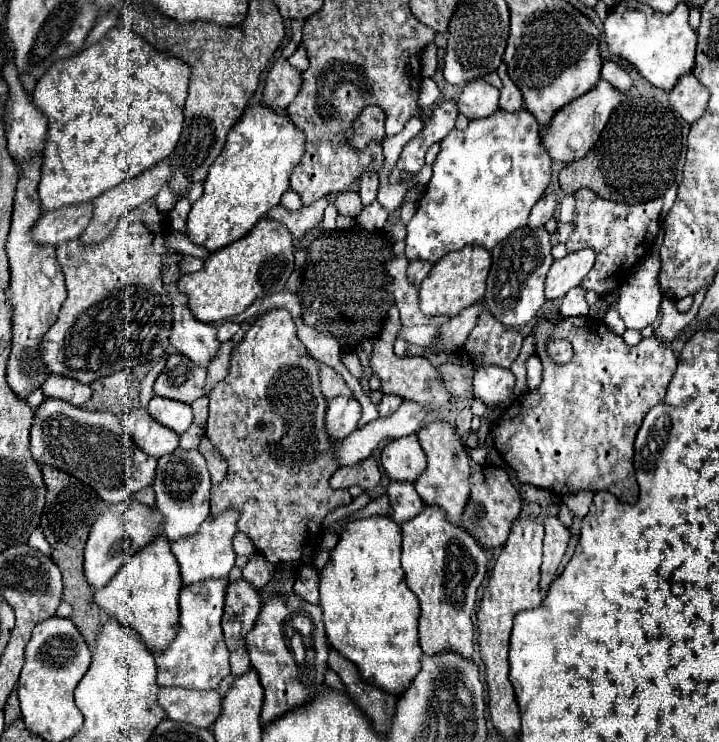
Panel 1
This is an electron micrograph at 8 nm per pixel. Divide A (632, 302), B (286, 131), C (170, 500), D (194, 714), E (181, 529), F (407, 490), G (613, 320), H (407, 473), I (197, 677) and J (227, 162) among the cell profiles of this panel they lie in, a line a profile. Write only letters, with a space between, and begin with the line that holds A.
A
B J
C E
D
F
G
H
I

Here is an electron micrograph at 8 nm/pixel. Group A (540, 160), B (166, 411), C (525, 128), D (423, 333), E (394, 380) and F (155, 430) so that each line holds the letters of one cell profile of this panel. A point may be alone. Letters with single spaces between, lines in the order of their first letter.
A C
B
D
E
F

